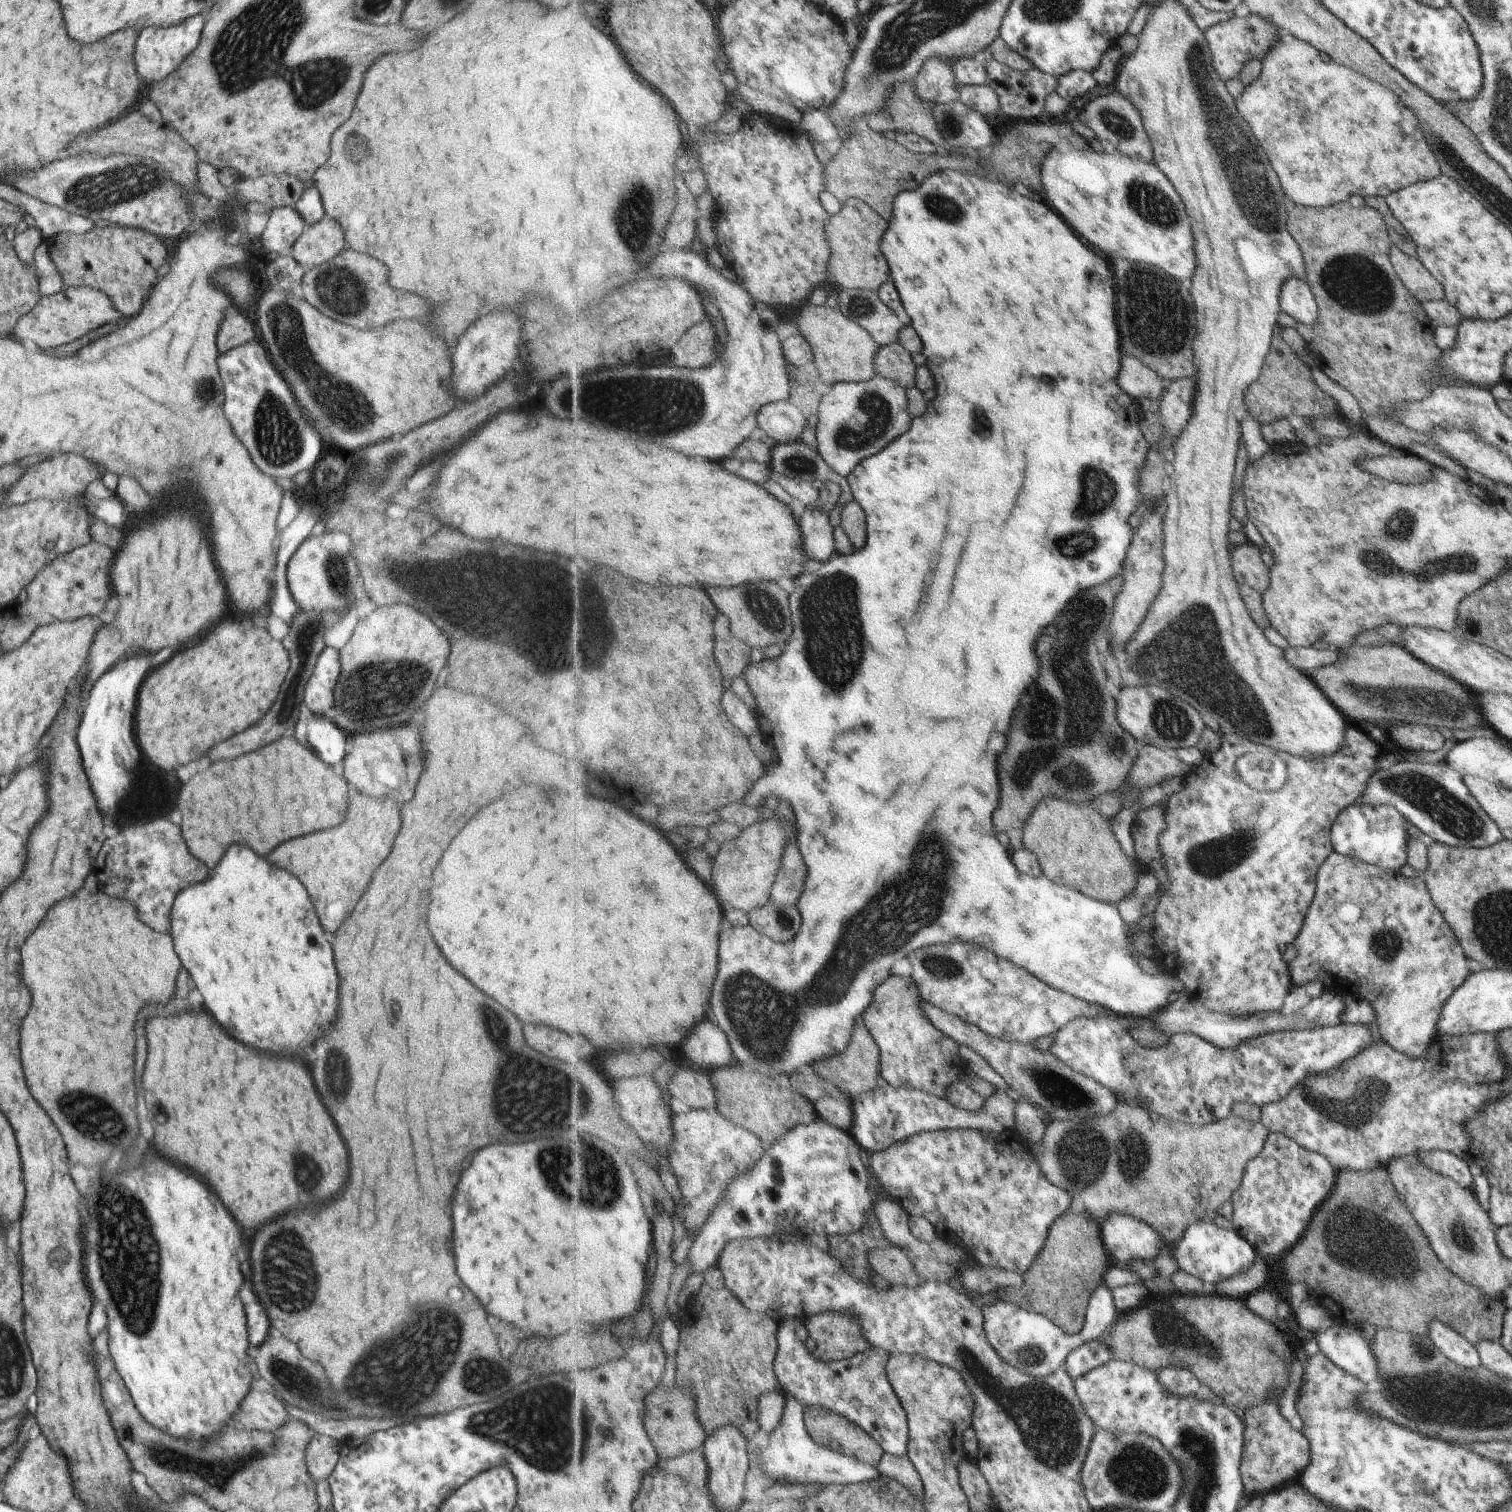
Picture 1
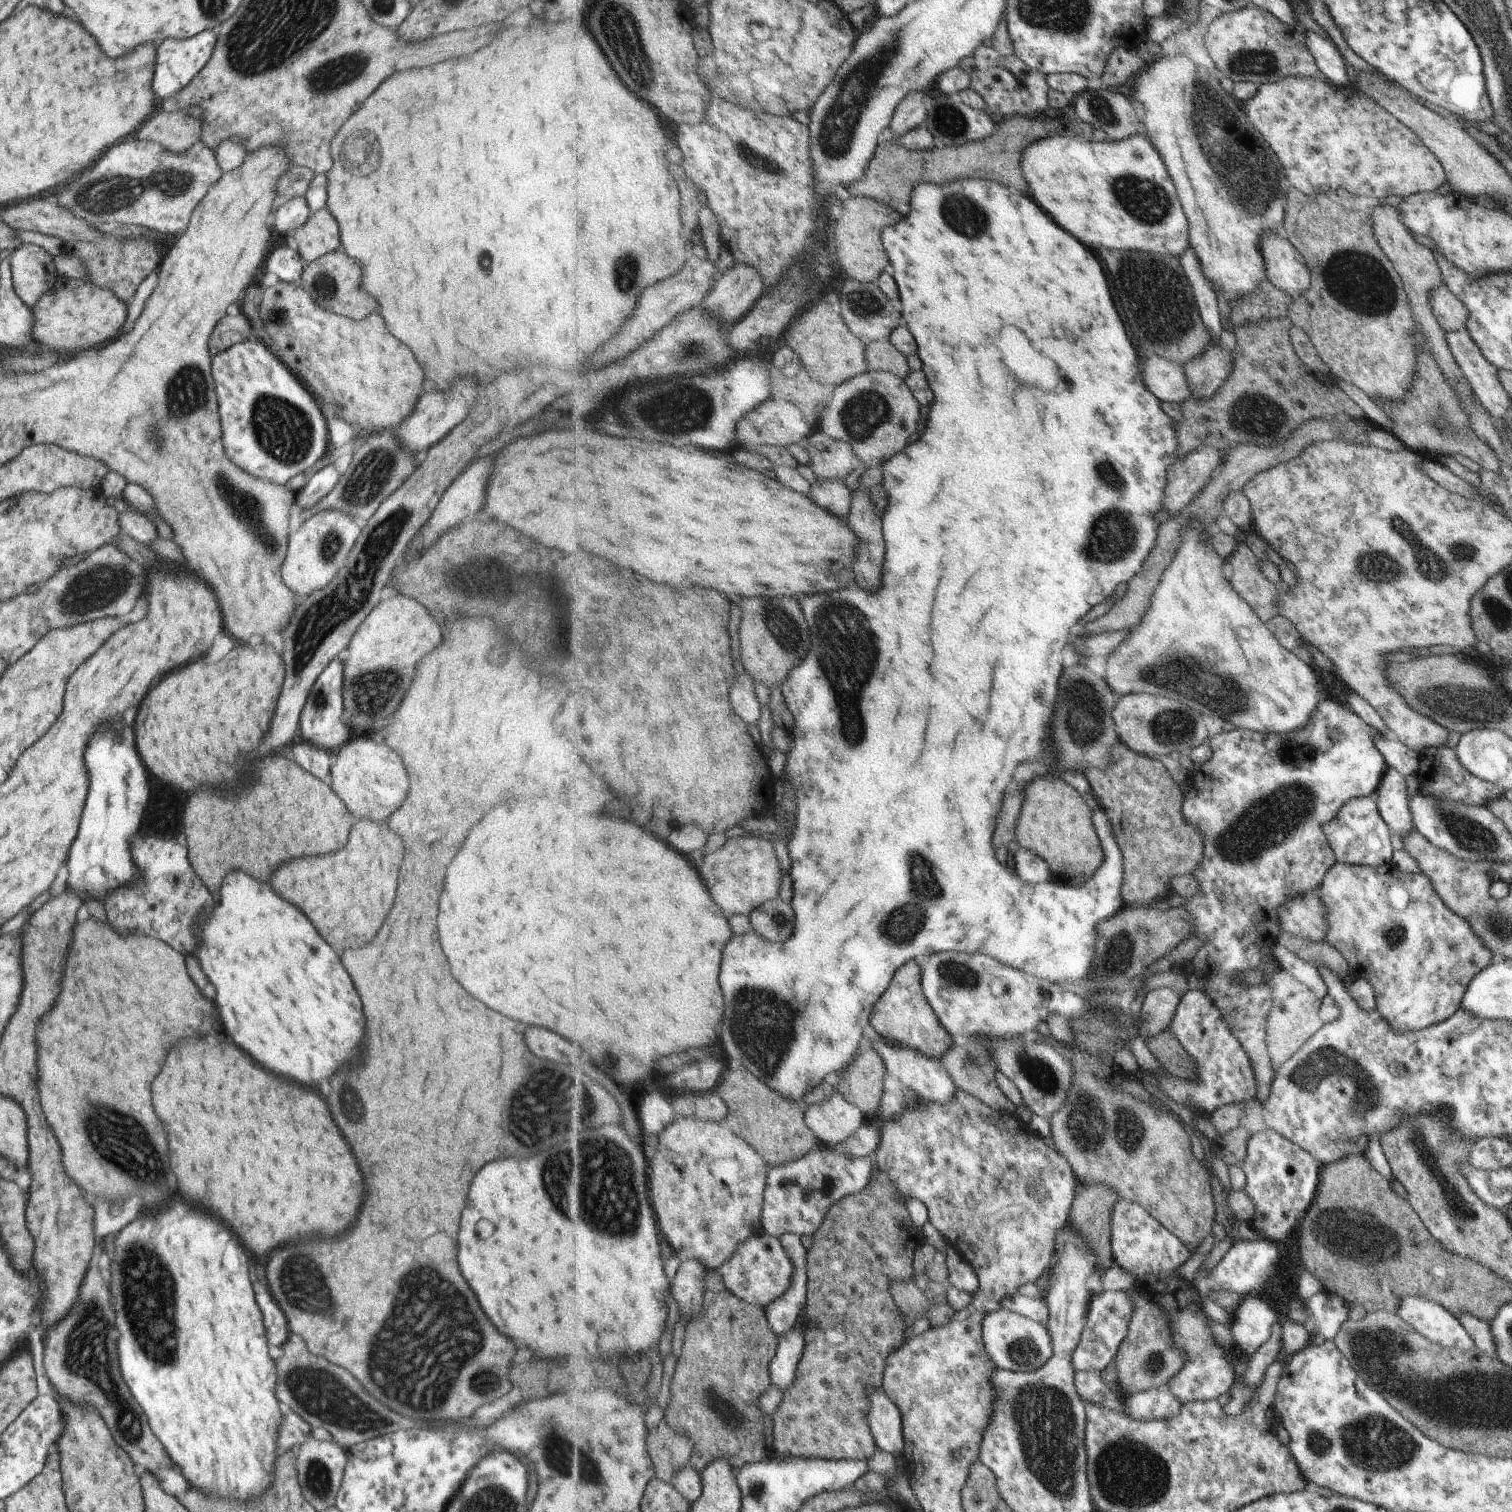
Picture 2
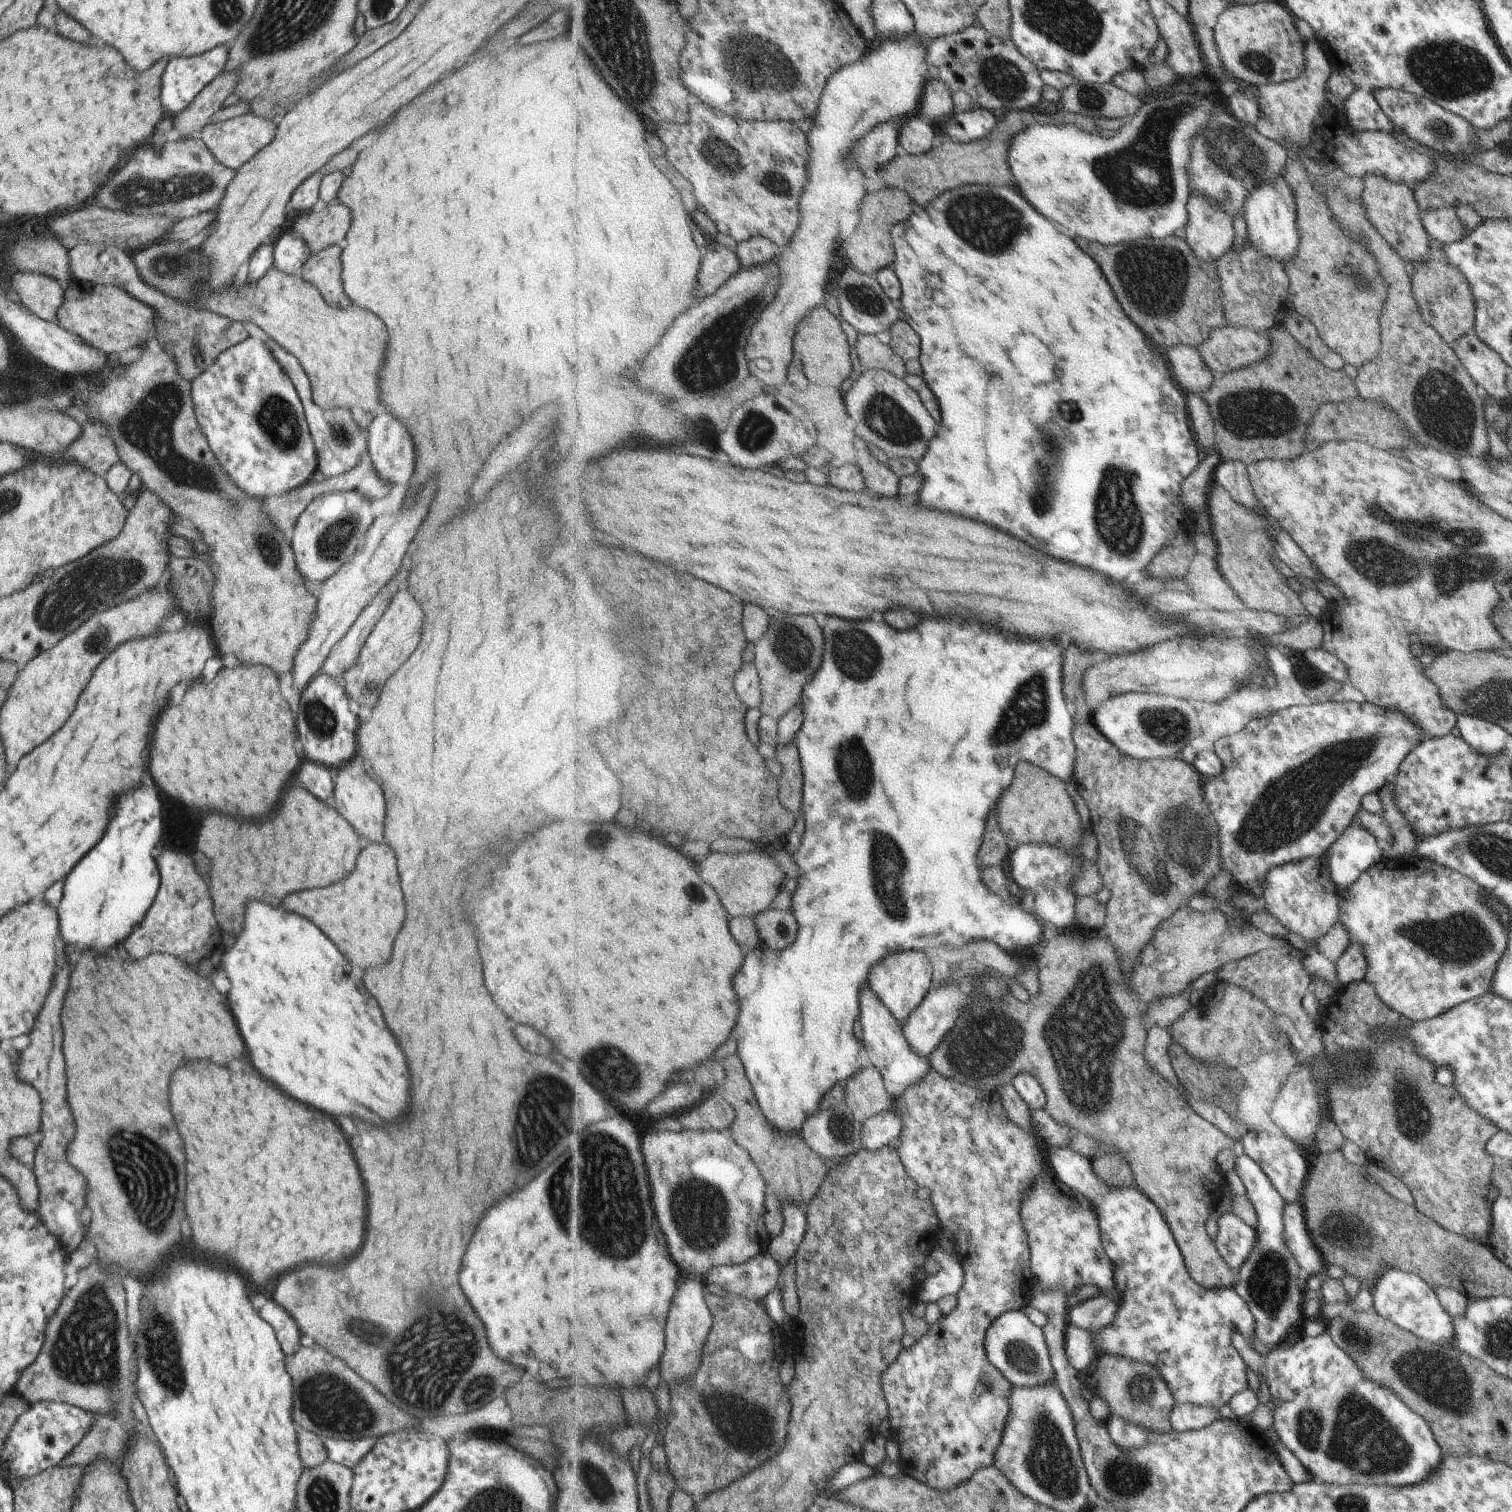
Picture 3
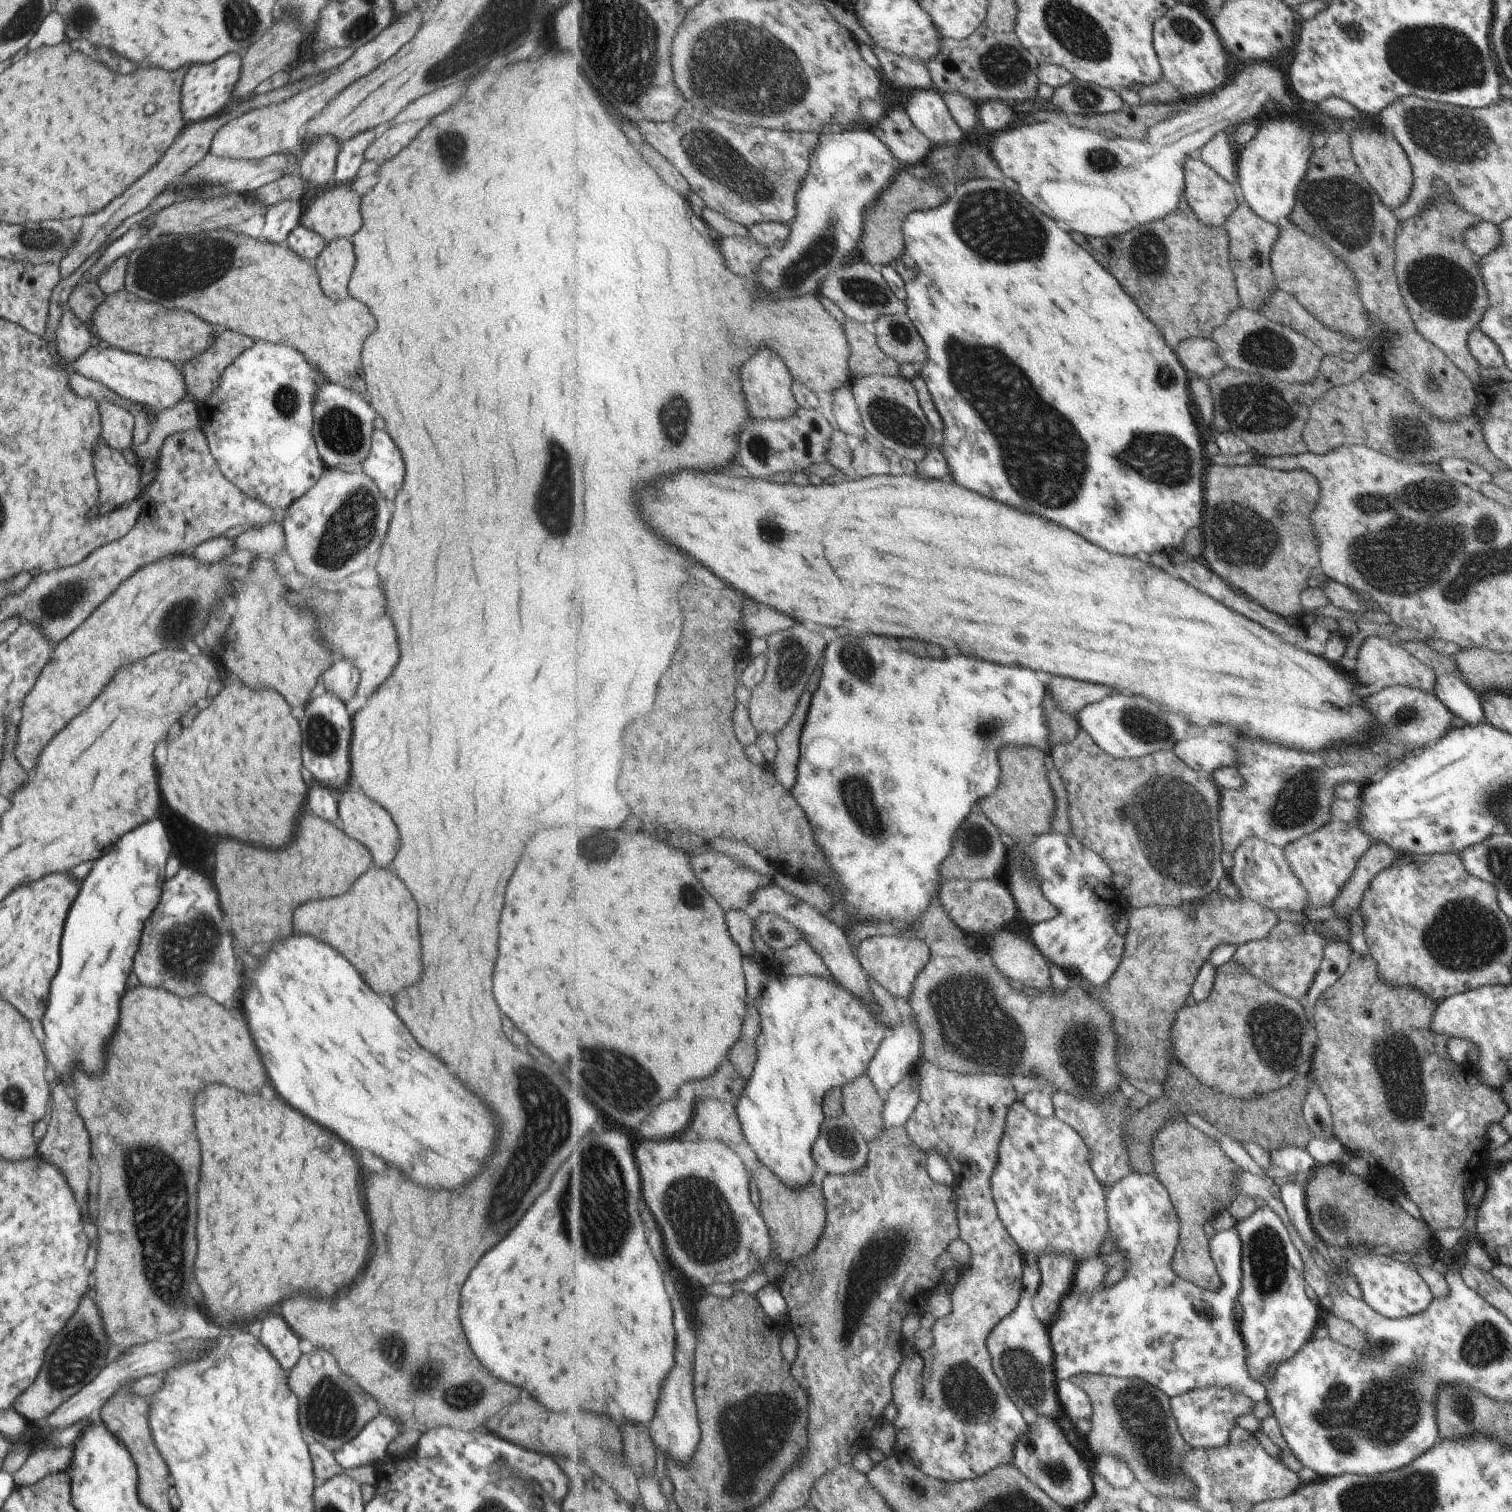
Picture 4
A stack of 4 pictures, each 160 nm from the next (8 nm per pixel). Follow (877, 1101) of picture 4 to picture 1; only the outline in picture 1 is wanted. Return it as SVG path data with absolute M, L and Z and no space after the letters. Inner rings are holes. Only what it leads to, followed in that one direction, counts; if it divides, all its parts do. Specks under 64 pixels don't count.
M860 1019L857 1023L855 1032L853 1032L853 1040L849 1048L843 1054L837 1056L829 1056L825 1060L817 1060L812 1064L809 1071L822 1078L839 1090L839 1093L846 1095L849 1102L854 1102L855 1098L868 1091L874 1091L879 1084L881 1078L880 1070L882 1062L880 1059L880 1048L876 1043L874 1036L869 1032L869 1029Z

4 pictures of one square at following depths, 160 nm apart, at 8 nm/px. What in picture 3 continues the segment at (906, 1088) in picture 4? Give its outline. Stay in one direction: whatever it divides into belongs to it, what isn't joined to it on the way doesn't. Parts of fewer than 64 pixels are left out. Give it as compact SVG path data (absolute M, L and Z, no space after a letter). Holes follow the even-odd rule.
M893 1108L871 1117L862 1127L863 1149L877 1150L894 1144L904 1127L904 1120Z

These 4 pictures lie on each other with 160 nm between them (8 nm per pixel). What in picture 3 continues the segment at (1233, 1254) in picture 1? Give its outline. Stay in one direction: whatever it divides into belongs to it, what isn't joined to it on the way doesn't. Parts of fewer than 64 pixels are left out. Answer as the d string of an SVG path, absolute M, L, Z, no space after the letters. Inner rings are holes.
M1055 1147L1052 1152L1052 1162L1059 1178L1071 1185L1071 1188L1083 1192L1098 1212L1102 1241L1114 1264L1116 1280L1112 1285L1123 1300L1113 1322L1103 1328L1090 1331L1069 1322L1066 1328L1066 1355L1073 1368L1084 1372L1091 1368L1096 1358L1103 1355L1124 1357L1153 1365L1162 1374L1179 1404L1217 1408L1229 1404L1235 1393L1247 1388L1246 1366L1238 1352L1235 1352L1234 1345L1235 1328L1249 1344L1251 1334L1254 1334L1254 1320L1246 1301L1235 1292L1233 1286L1208 1289L1190 1275L1163 1211L1139 1187L1110 1185L1098 1177L1092 1158L1085 1158L1067 1147Z

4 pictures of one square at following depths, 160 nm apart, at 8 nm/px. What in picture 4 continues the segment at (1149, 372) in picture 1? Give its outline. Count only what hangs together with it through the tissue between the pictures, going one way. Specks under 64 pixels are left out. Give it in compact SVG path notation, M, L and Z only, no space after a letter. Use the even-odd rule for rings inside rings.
M1188 338L1178 346L1179 361L1191 376L1199 376L1208 381L1220 374L1227 364L1211 338Z

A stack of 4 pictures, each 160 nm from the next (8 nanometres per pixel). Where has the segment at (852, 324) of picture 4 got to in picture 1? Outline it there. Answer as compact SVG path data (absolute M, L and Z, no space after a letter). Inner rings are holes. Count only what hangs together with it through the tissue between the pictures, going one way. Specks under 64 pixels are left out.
M901 343L881 346L877 356L877 374L911 388L916 384L916 369L913 355Z

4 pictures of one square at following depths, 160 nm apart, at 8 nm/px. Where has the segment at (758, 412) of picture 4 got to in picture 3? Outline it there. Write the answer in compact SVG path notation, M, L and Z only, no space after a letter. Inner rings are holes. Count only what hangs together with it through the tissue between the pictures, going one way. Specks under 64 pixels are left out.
M917 33L911 37L900 37L895 41L881 40L879 46L869 51L863 60L852 63L836 71L827 84L827 90L823 93L823 100L813 122L813 128L807 132L810 144L810 163L808 164L809 180L806 191L800 200L800 227L795 240L791 240L789 248L780 253L776 258L777 268L780 270L780 288L776 291L776 300L763 311L752 328L747 343L746 357L750 372L767 388L781 388L785 380L789 381L789 369L793 364L793 336L795 328L810 312L815 310L821 303L825 302L825 284L829 276L829 264L831 254L835 250L835 240L841 234L841 214L845 210L855 210L861 202L864 202L866 193L863 188L863 172L851 165L848 160L850 148L855 141L863 138L881 123L892 121L903 121L908 116L916 114L925 92L926 84L929 82L929 72L926 60L930 53L930 44L925 43Z

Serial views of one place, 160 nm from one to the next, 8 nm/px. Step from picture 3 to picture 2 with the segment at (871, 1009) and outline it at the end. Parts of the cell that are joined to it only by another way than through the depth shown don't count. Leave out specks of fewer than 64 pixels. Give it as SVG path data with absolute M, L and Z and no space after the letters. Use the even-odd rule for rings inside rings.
M877 1032L871 1048L882 1056L891 1081L896 1081L913 1090L927 1101L938 1103L952 1101L956 1090L959 1089L953 1077L947 1072L939 1059L932 1059L930 1056L924 1055L921 1051L907 1045L892 1045Z

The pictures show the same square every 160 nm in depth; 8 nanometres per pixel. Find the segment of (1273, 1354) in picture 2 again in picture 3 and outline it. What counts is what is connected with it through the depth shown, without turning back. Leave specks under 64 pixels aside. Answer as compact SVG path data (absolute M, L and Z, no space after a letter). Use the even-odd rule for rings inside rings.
M1238 1152L1235 1160L1235 1172L1241 1184L1245 1187L1246 1197L1253 1205L1256 1214L1255 1242L1249 1256L1238 1268L1235 1274L1235 1292L1244 1301L1254 1320L1254 1335L1268 1349L1282 1341L1291 1328L1299 1324L1301 1312L1301 1296L1291 1296L1291 1268L1297 1270L1287 1250L1284 1231L1285 1202L1279 1198L1279 1193L1271 1186L1269 1177L1263 1169L1245 1153Z

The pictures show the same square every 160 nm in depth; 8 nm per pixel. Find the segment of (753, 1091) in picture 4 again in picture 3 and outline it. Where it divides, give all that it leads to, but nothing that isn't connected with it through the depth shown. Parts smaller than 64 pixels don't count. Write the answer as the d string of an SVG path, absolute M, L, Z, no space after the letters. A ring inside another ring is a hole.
M829 618L825 626L825 642L827 644L823 666L802 694L801 707L804 718L796 738L804 770L803 814L807 822L801 846L791 855L800 872L797 889L793 895L793 913L799 923L799 934L797 940L783 951L774 951L761 945L757 952L746 955L739 976L735 978L735 992L741 1003L738 1023L733 1032L733 1036L737 1038L737 1052L754 1085L755 1096L762 1108L766 1127L774 1127L776 1132L783 1136L802 1134L804 1124L821 1110L820 1102L823 1097L835 1085L844 1084L845 1080L863 1070L859 1056L864 1049L864 1042L855 1036L853 1022L857 1016L860 1020L860 992L869 983L870 974L883 959L901 951L922 951L927 946L941 947L952 944L965 948L965 944L973 938L993 940L1001 949L1017 958L1026 955L1038 957L1045 946L1041 946L1043 924L1039 916L1033 912L1029 914L1021 904L1017 904L1015 908L1015 904L1003 902L985 884L981 884L977 852L985 839L989 812L994 814L998 800L1013 784L1019 763L1025 761L1040 766L1052 775L1061 777L1065 782L1075 782L1074 770L1078 752L1074 741L1075 722L1062 681L1064 676L1061 666L1065 663L1065 656L1061 652L1061 646L1055 642L1017 642L1011 640L1007 634L997 634L989 626L971 624L955 618L925 618L921 622L921 628L909 632L895 632L891 626L875 620L849 622Z

